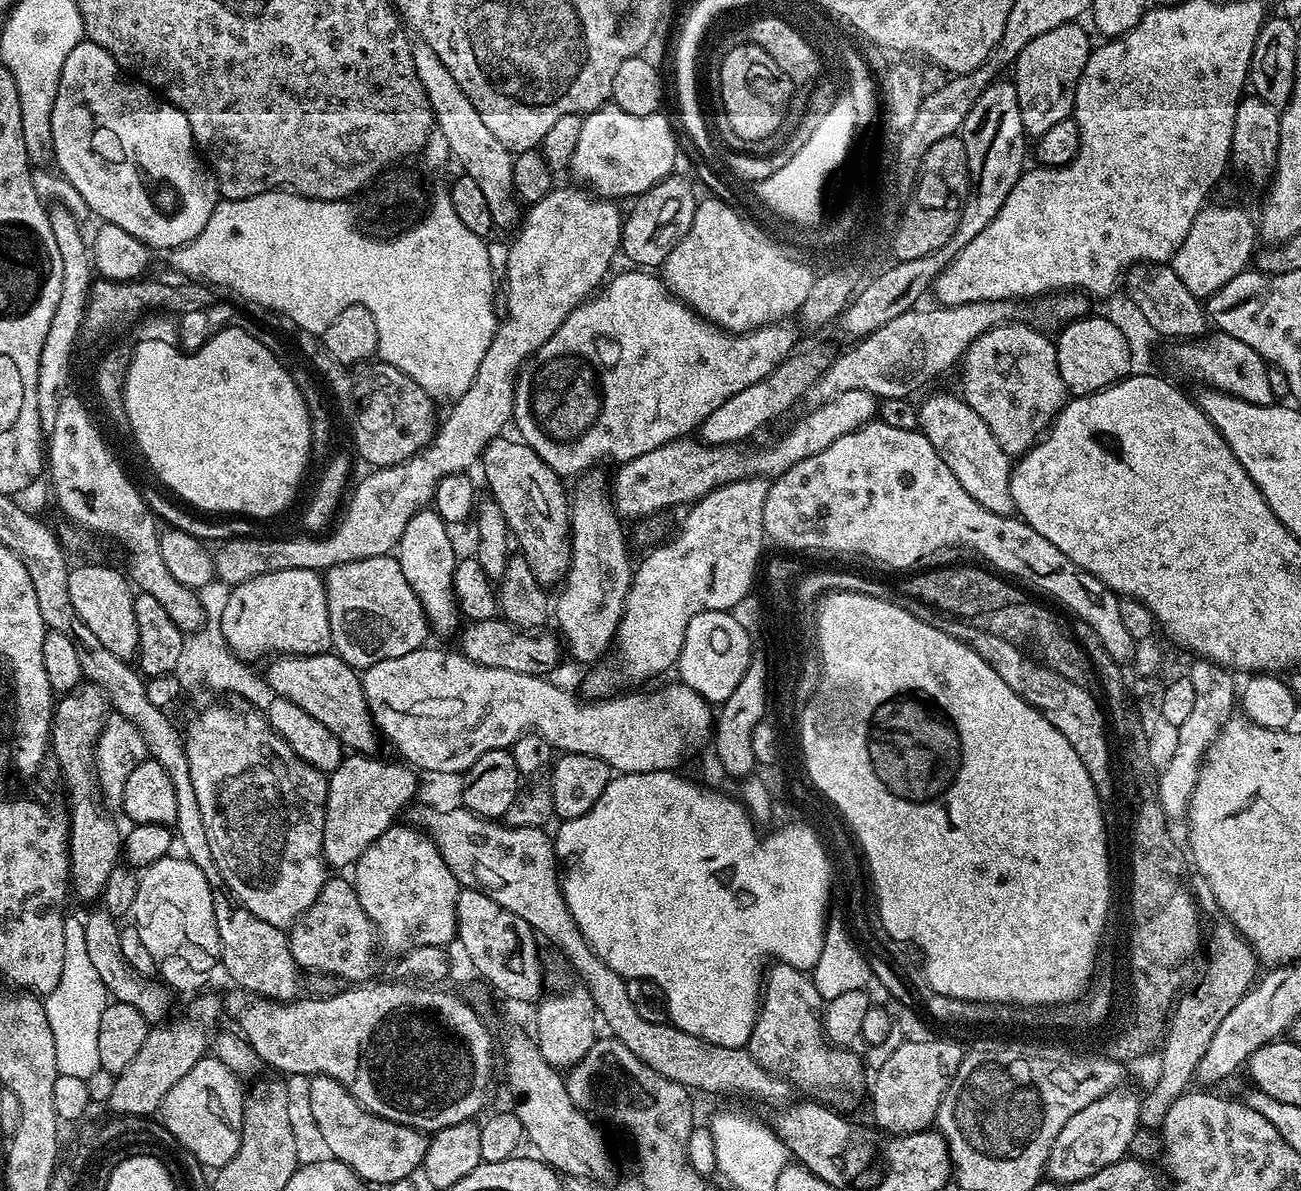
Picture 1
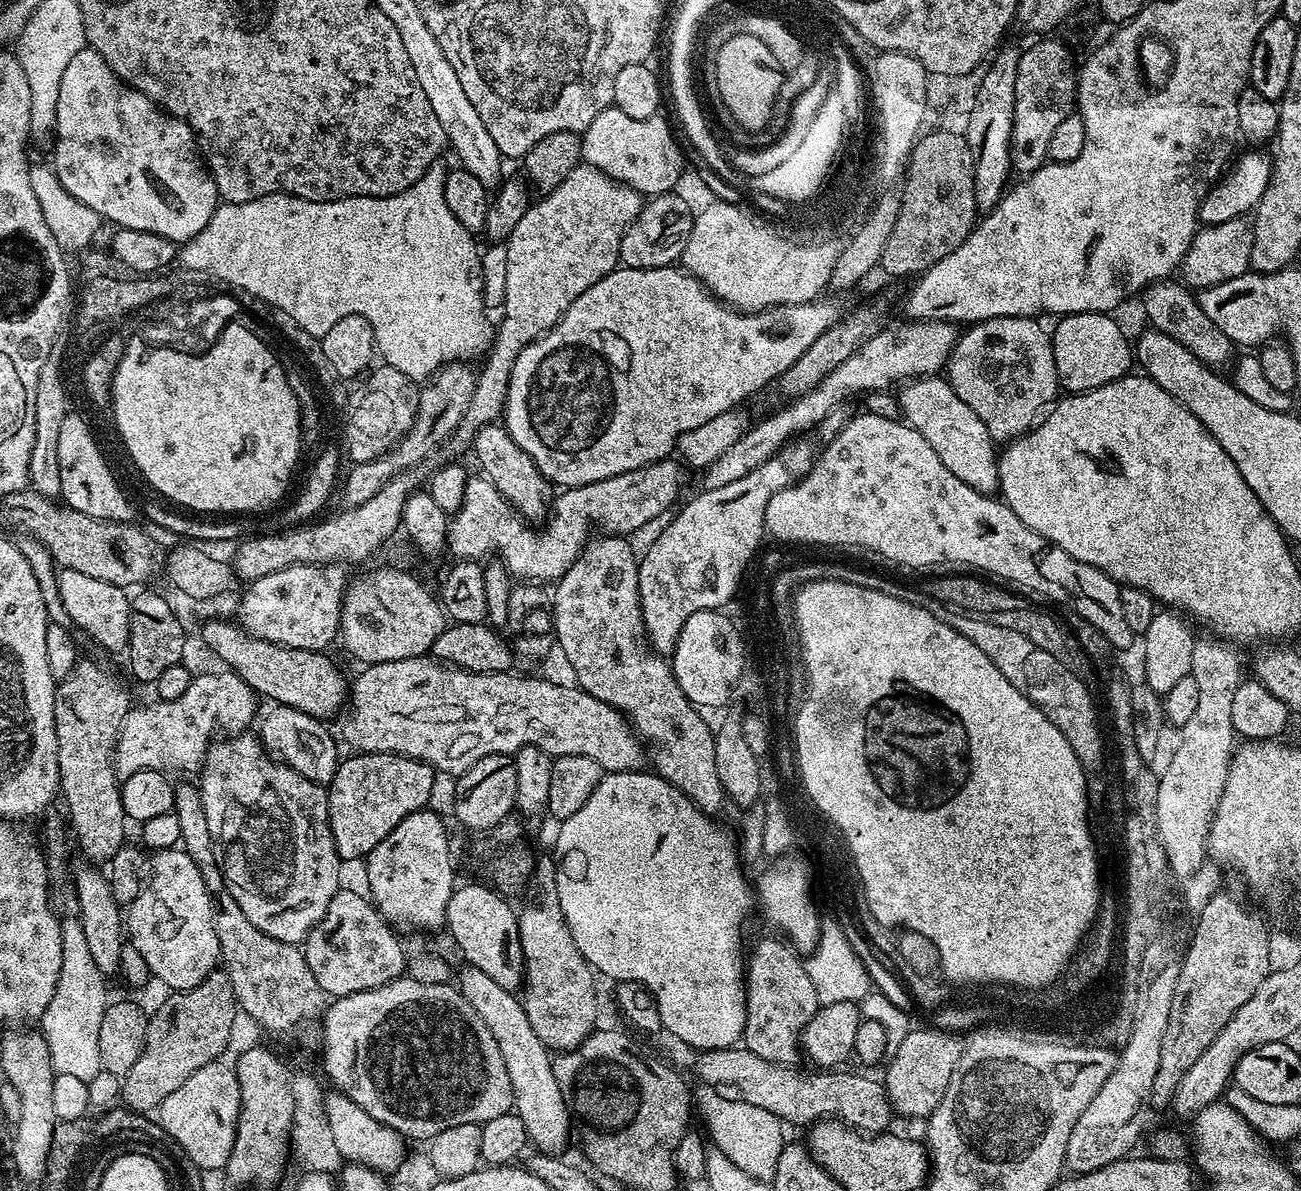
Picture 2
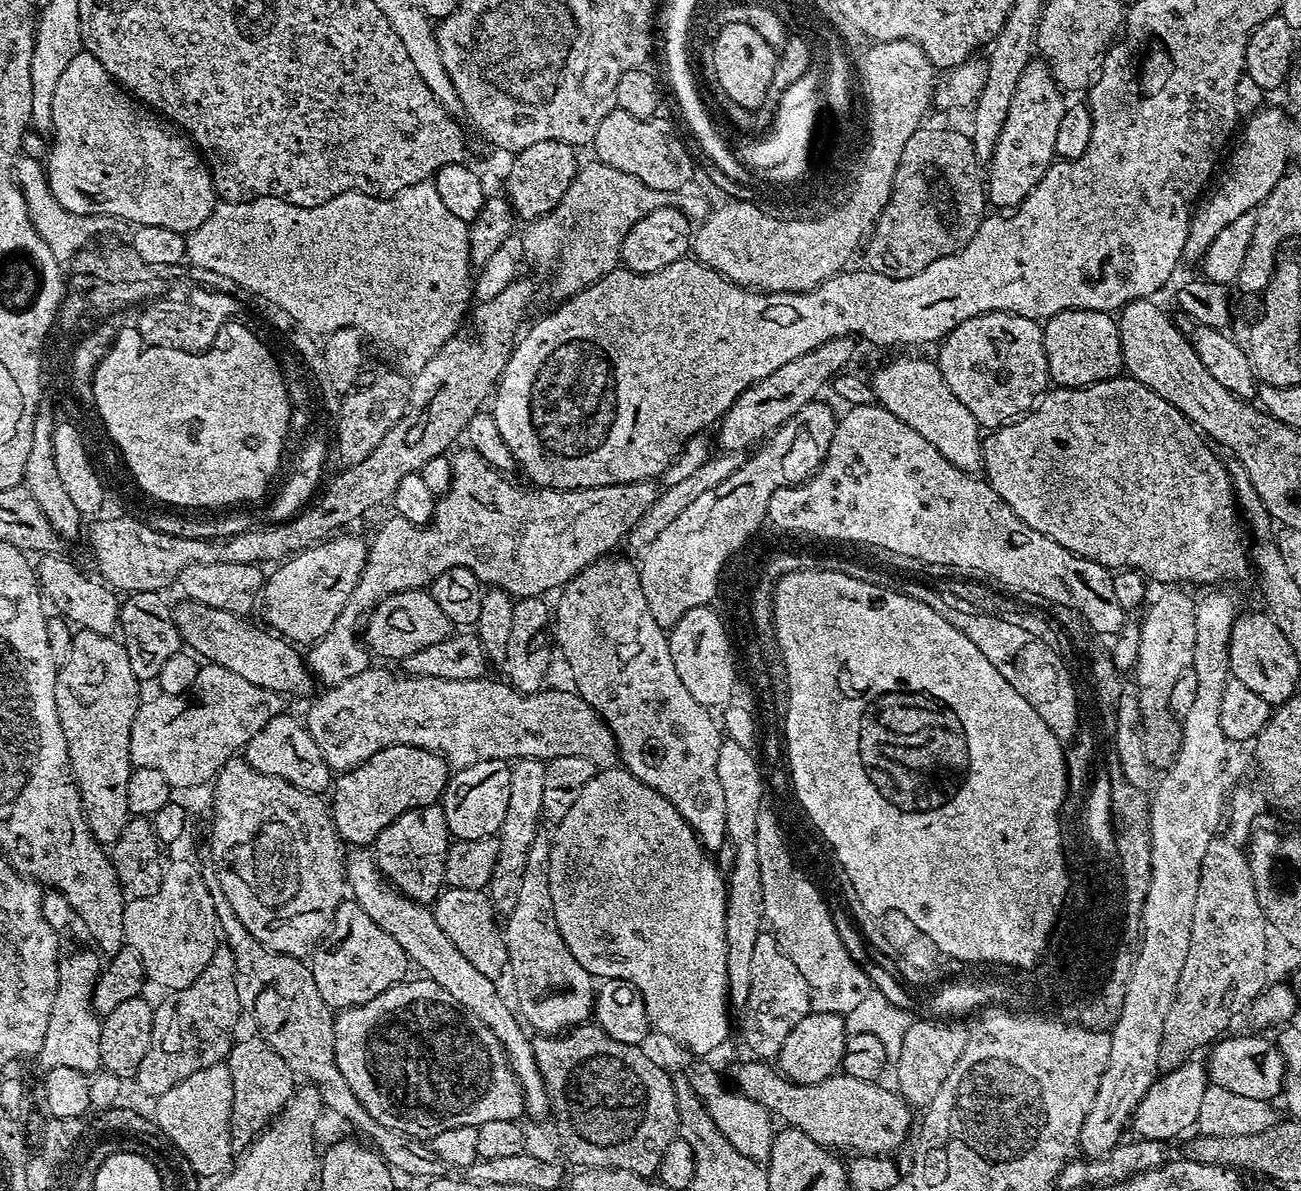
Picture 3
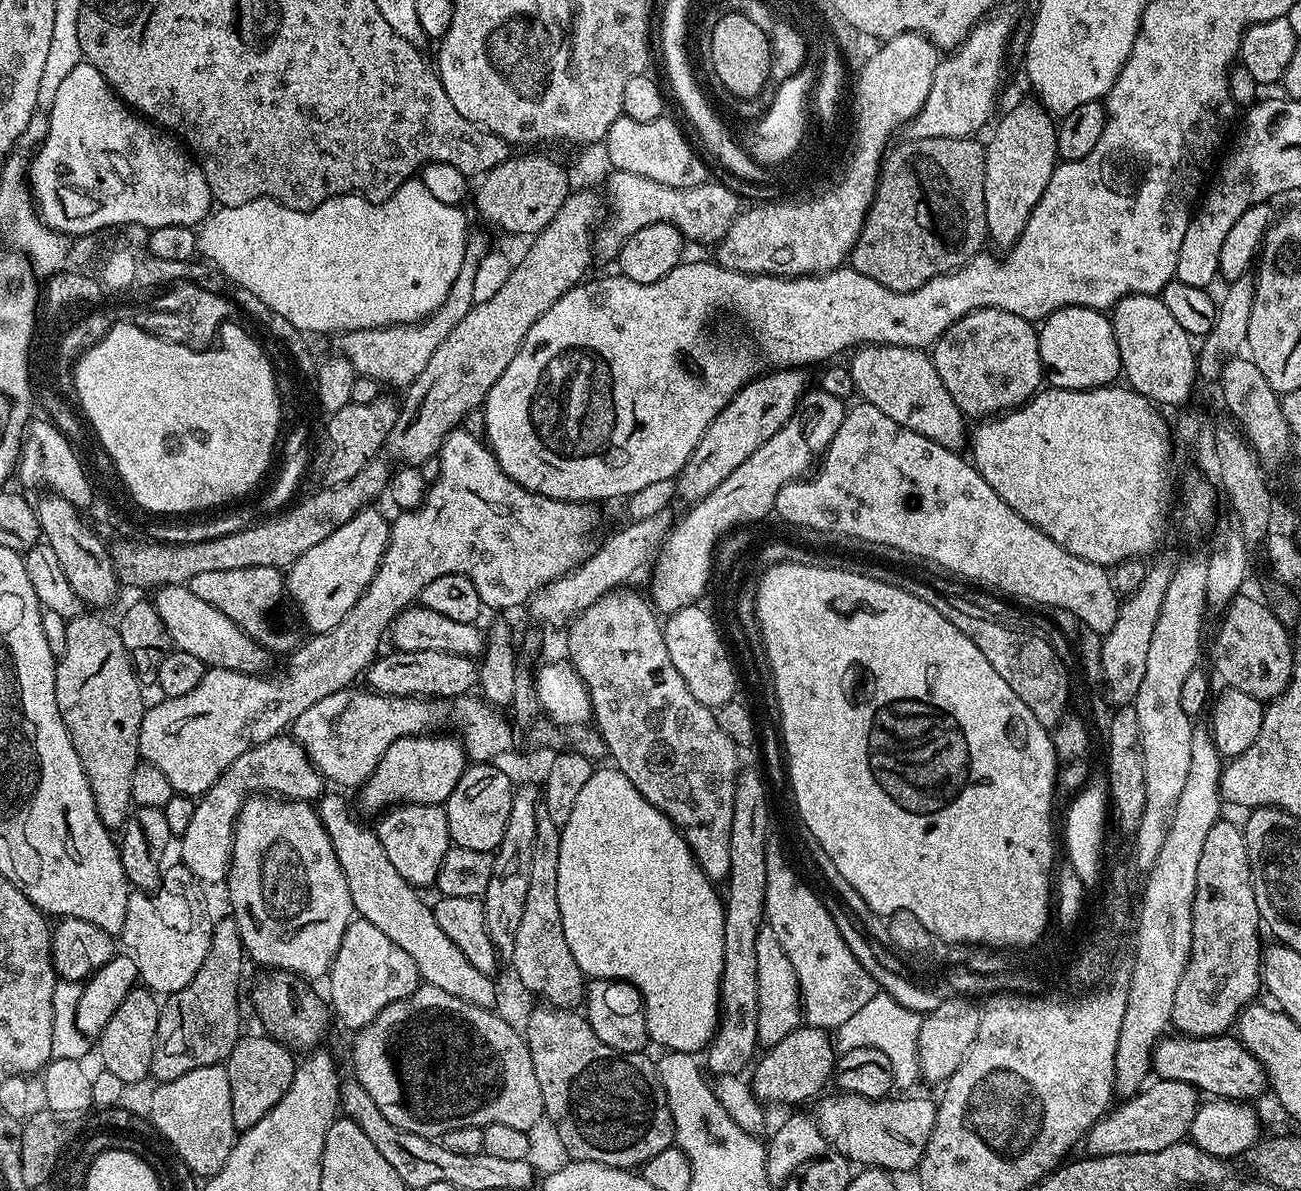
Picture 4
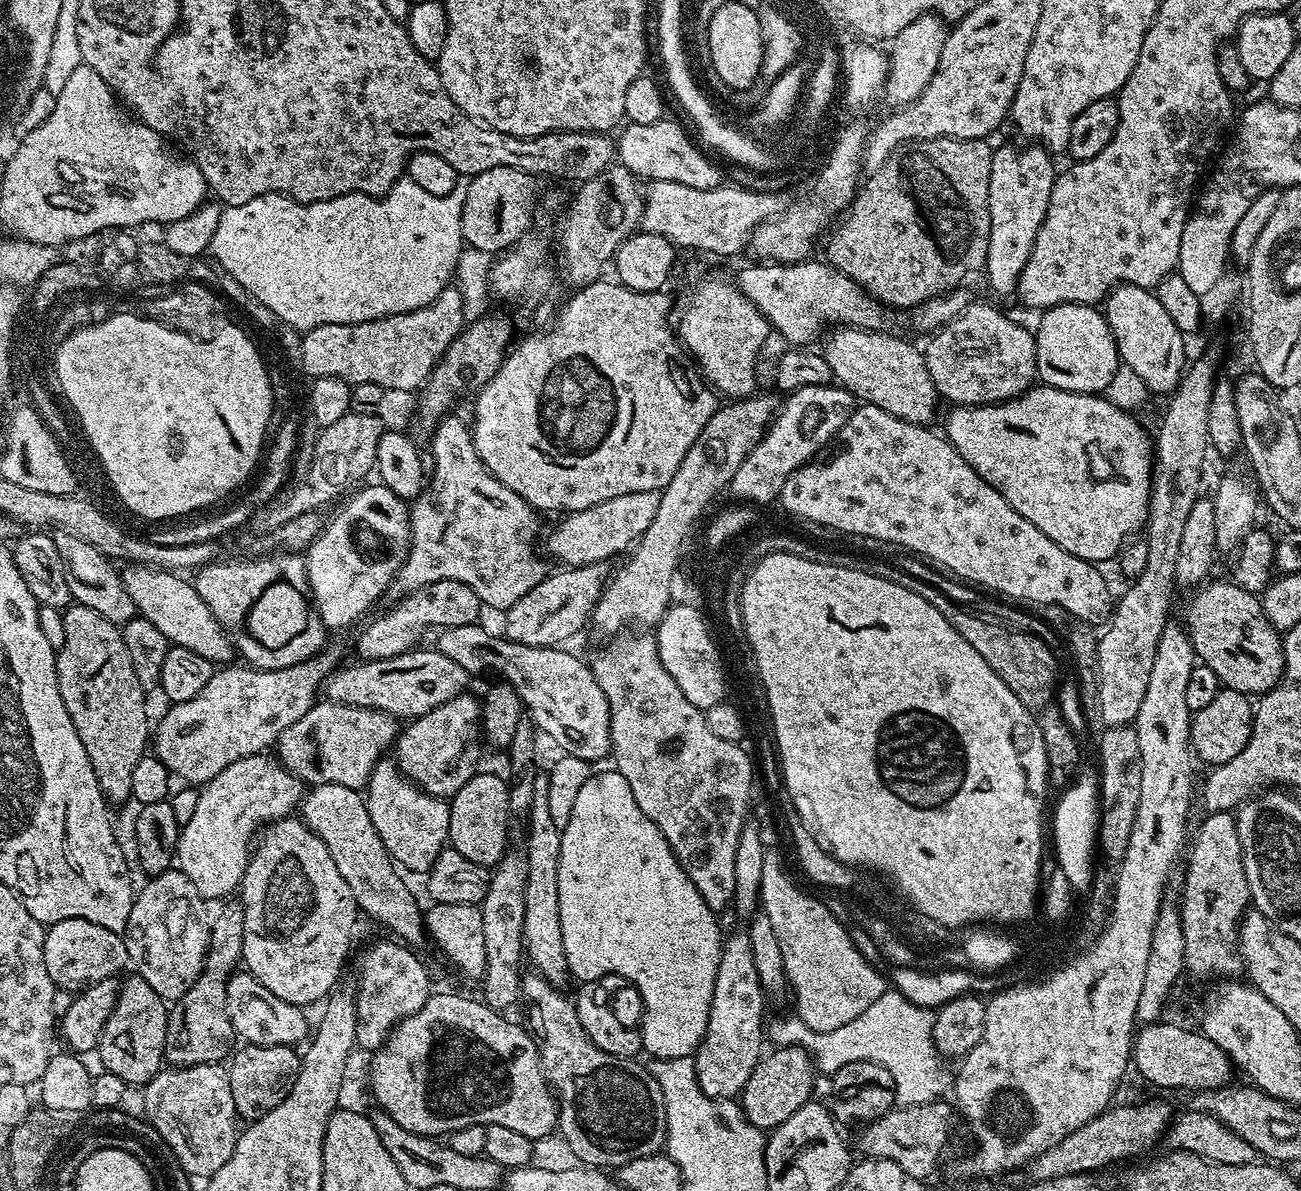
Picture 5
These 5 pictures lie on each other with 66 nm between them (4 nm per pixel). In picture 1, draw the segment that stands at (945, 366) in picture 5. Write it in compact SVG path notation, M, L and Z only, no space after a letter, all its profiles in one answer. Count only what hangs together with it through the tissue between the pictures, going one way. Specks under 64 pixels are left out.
M1009 322L979 336L965 350L959 372L960 384L964 387L962 398L970 406L970 410L974 410L974 414L978 414L982 422L986 422L990 434L994 434L998 446L1002 446L1009 458L1019 458L1040 443L1070 396L1067 386L1062 382L1062 374L1058 374L1053 337L1026 322Z

